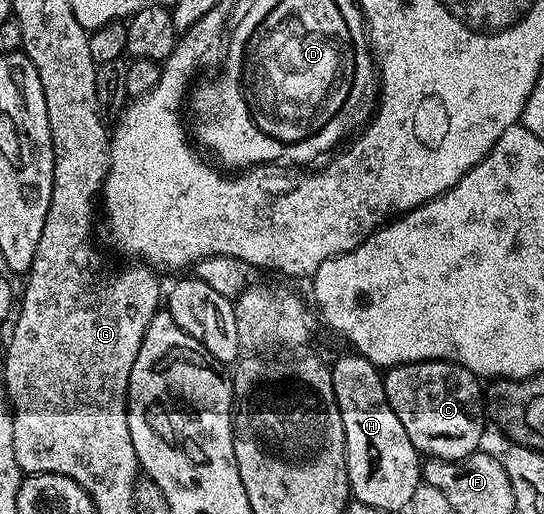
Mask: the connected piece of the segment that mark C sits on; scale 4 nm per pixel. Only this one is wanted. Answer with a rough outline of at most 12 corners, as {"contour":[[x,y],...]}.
{"contour":[[416,361],[383,374],[417,453],[457,461],[481,448],[475,373]]}

